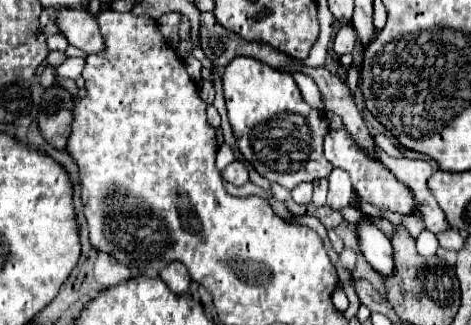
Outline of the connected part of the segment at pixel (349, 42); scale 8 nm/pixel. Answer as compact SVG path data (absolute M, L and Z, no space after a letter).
M349 21L349 23L345 23L345 25L339 29L339 33L335 35L333 49L335 49L335 53L341 57L343 53L351 53L351 51L355 49L355 45L357 45L357 37L355 37L355 29L353 29L353 25L351 25L351 21Z

